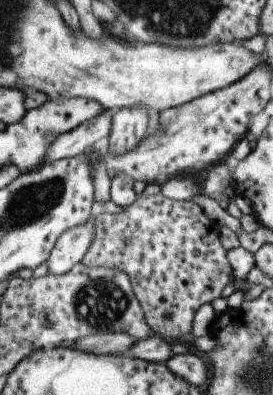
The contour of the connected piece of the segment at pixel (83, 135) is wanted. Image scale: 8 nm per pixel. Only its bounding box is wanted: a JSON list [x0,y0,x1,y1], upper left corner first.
[37,109,112,168]

